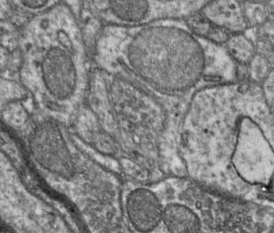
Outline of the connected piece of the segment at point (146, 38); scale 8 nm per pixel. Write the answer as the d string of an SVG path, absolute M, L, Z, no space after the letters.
M157 19L150 23L123 26L104 24L95 44L92 64L105 71L110 78L121 78L151 95L165 111L164 127L158 136L159 167L167 176L188 177L185 161L180 155L182 123L194 94L206 87L234 83L237 79L237 61L230 55L225 44L196 34L186 19Z

